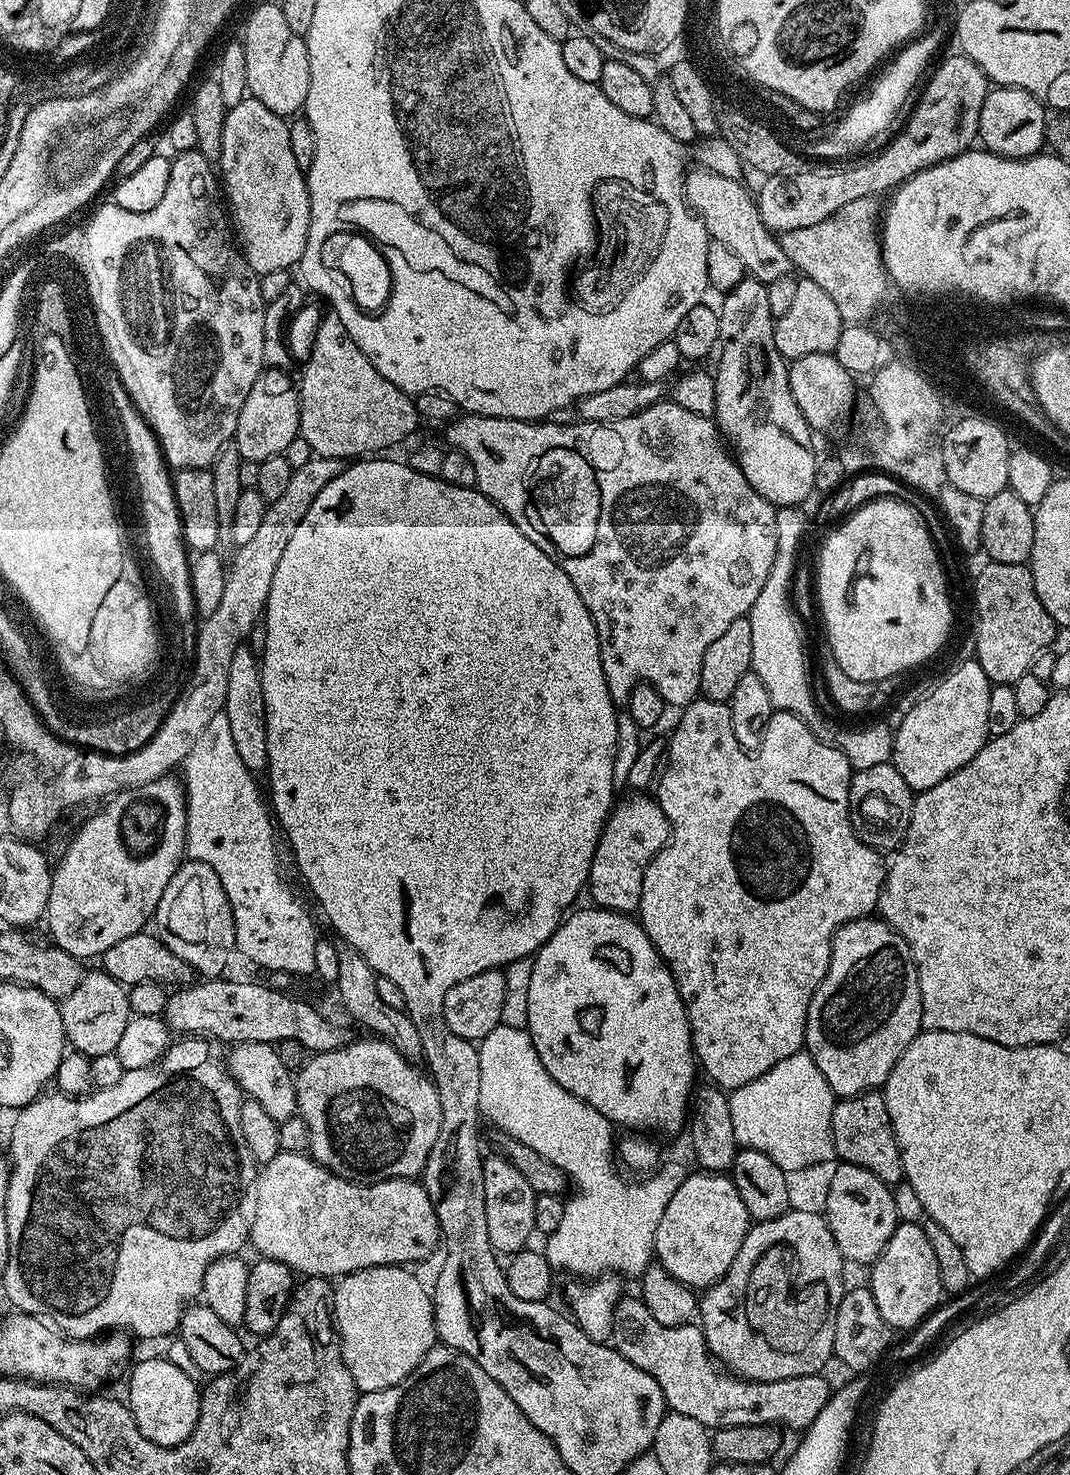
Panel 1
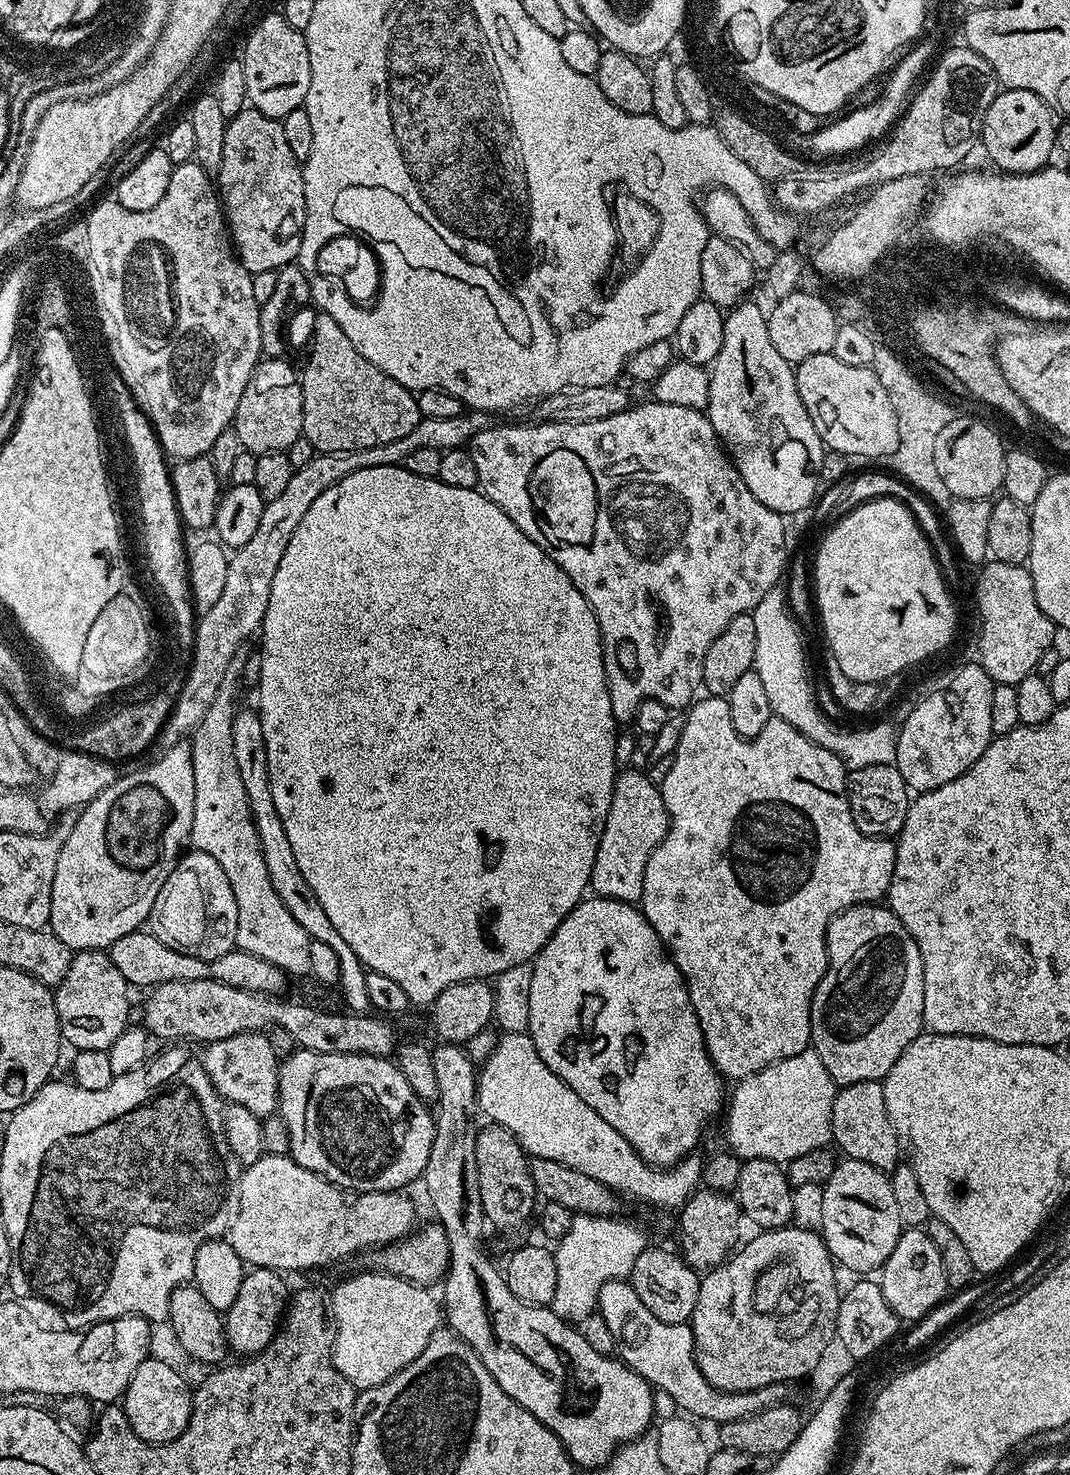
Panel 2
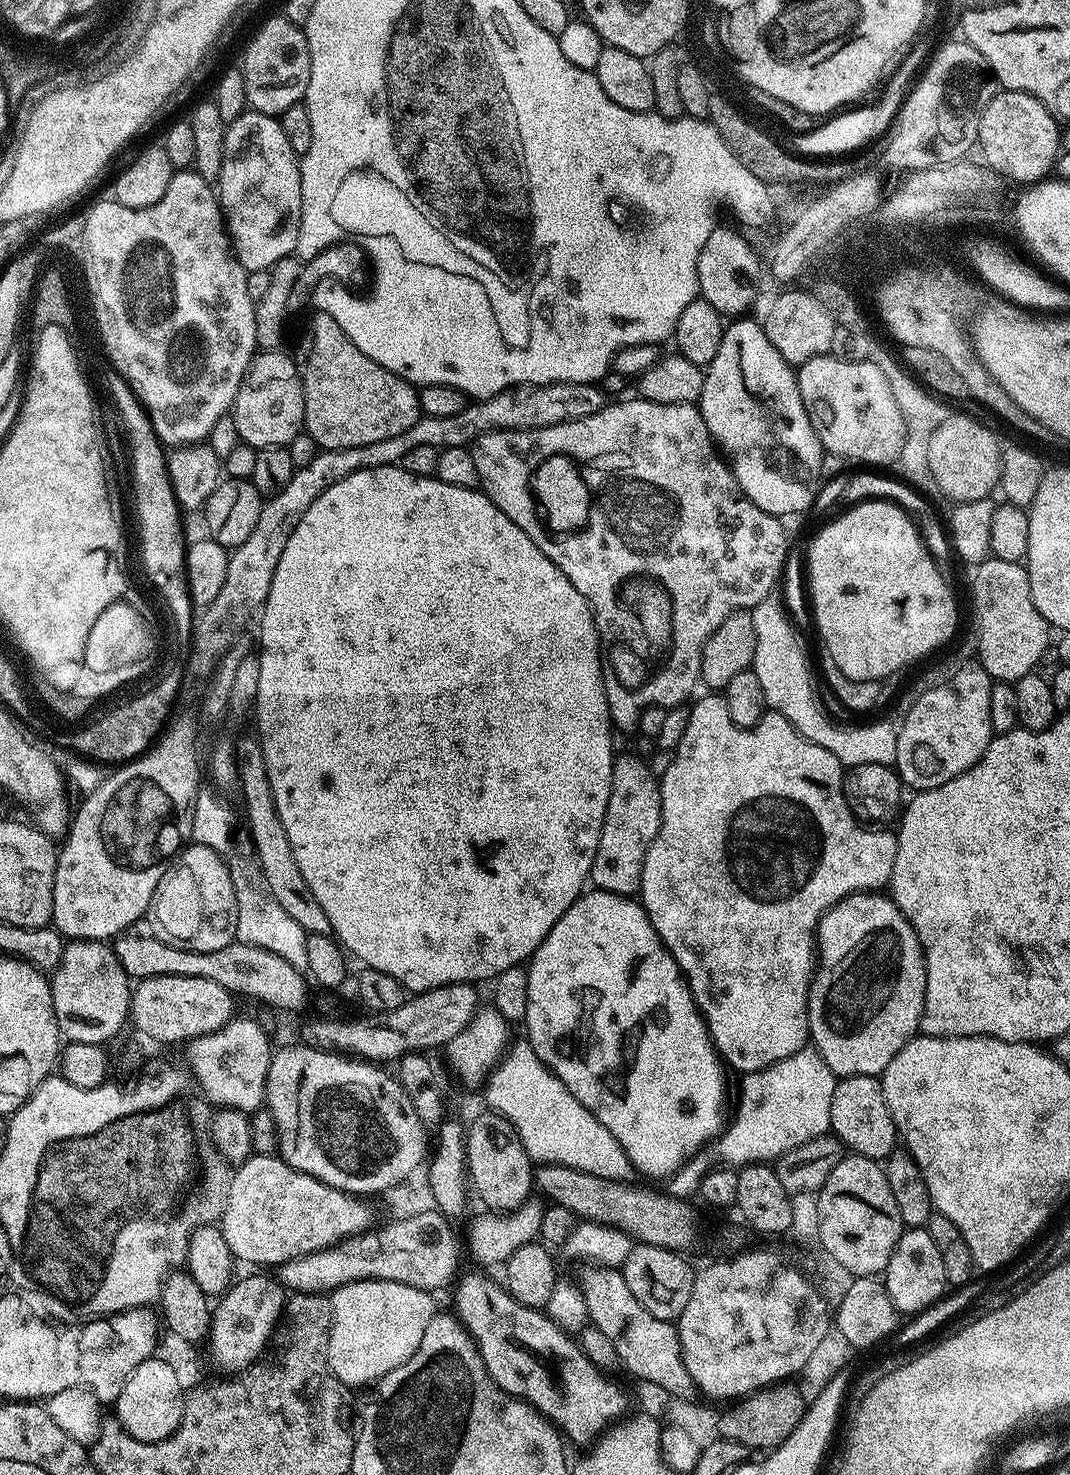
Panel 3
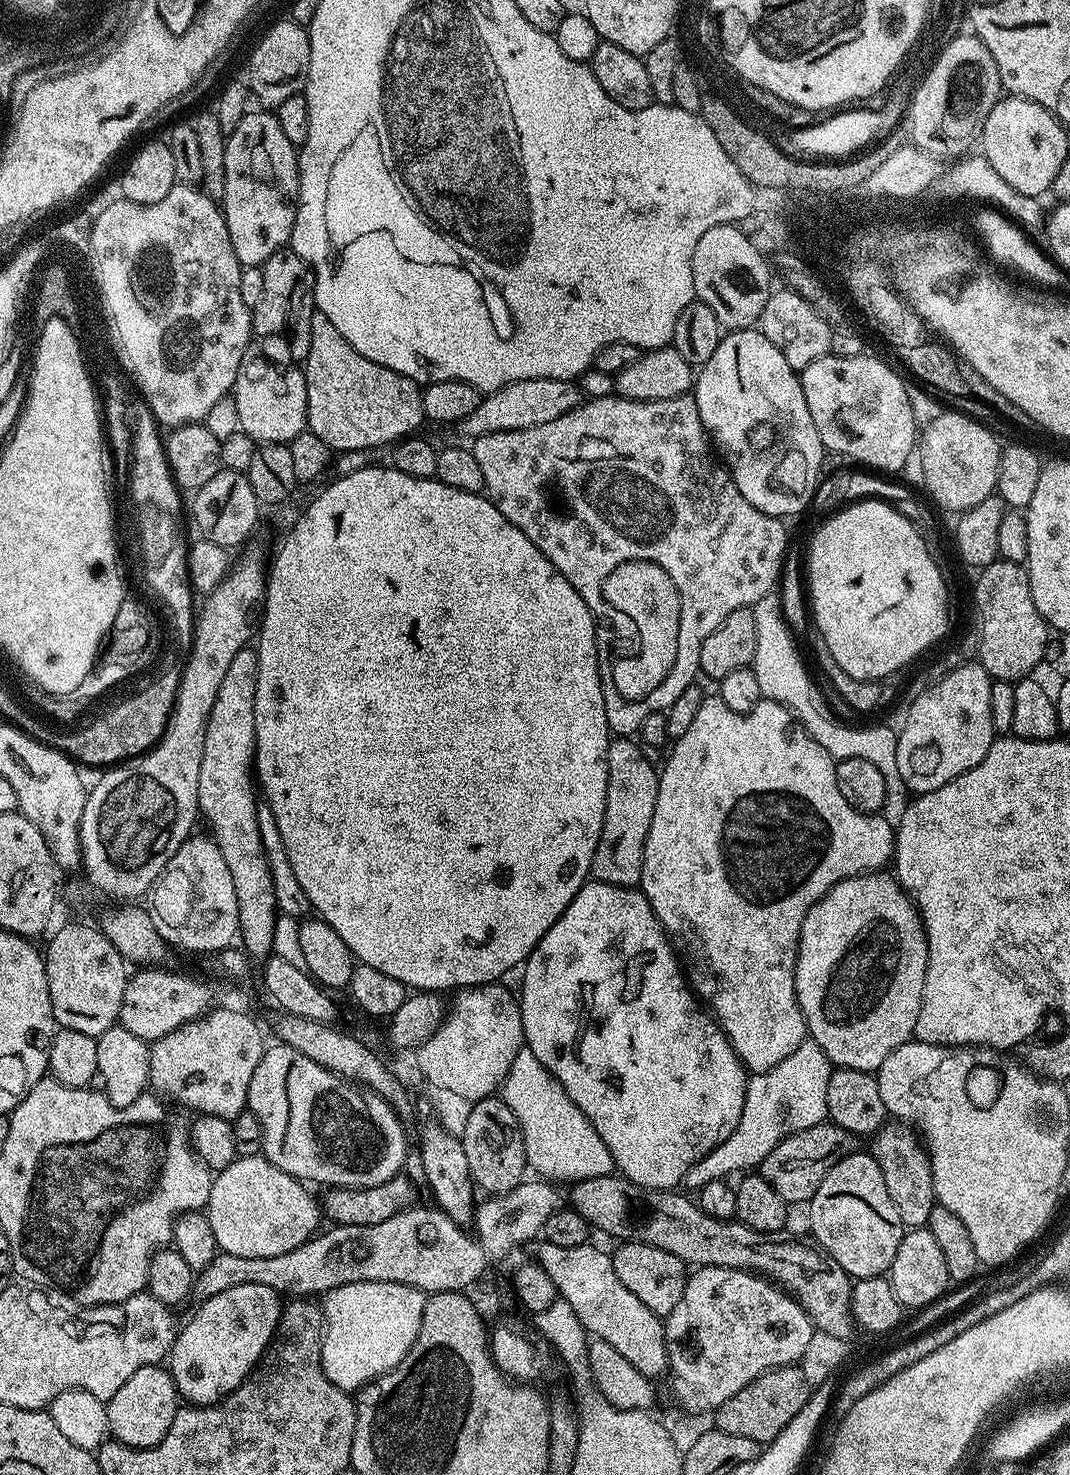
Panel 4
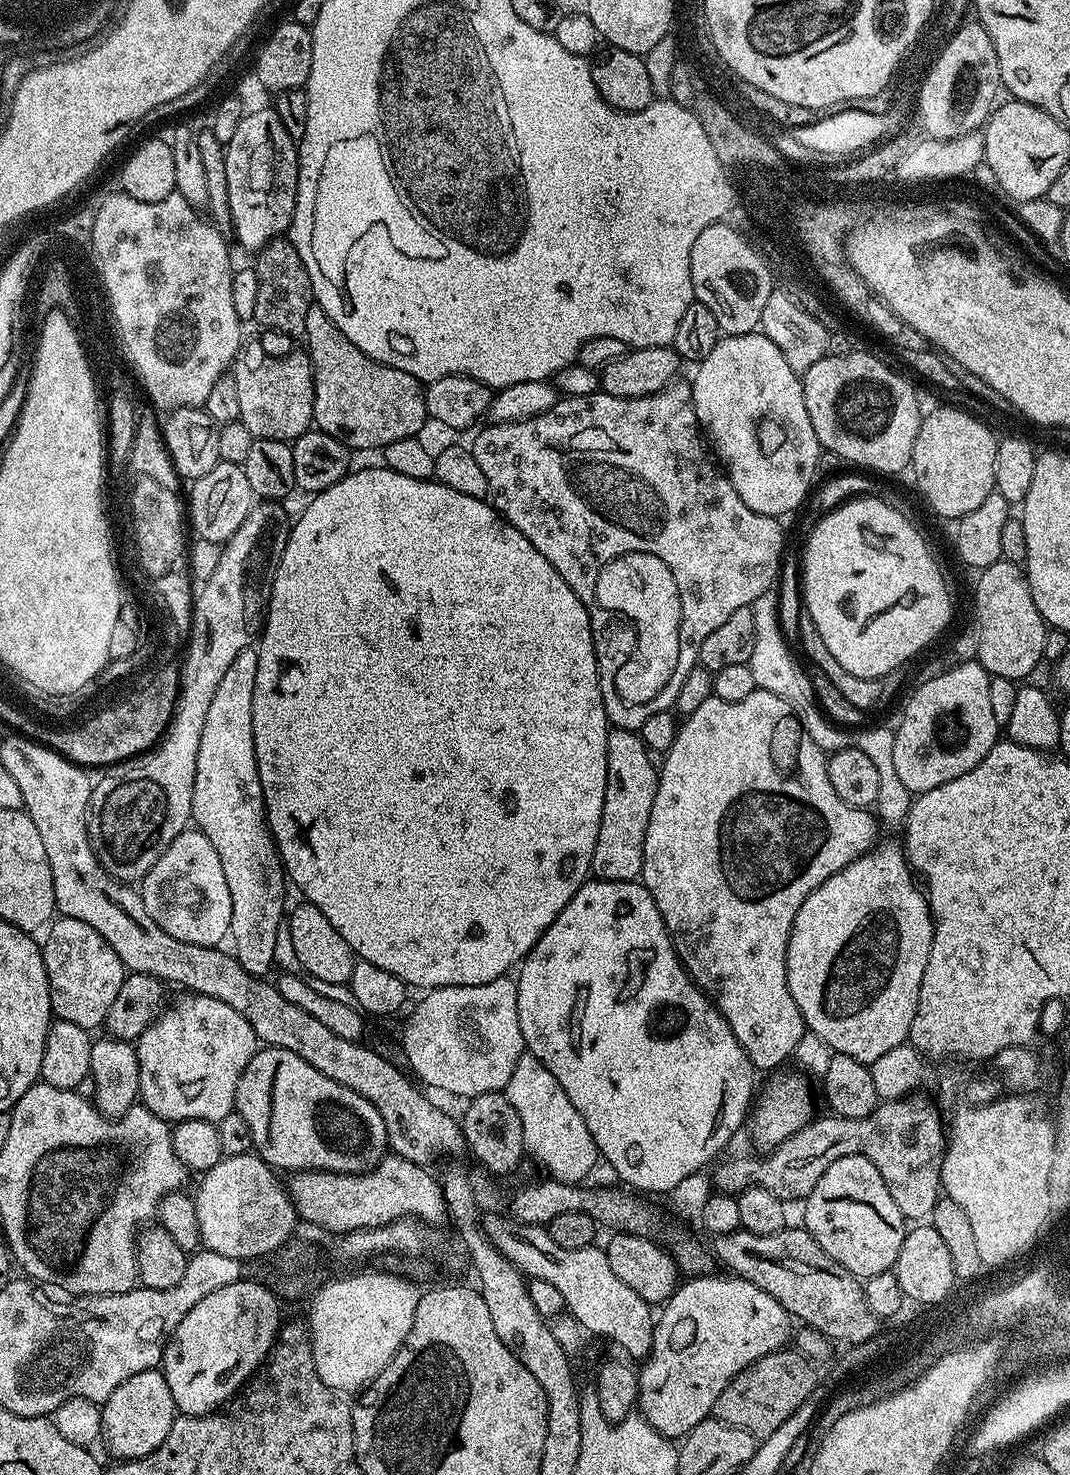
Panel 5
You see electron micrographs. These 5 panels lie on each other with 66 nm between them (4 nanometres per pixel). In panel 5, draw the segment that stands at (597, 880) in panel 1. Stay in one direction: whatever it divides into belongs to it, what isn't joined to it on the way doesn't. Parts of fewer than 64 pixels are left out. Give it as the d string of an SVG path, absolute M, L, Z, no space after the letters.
M612 728L606 742L606 794L591 875L598 880L636 880L644 871L644 839L660 781L657 765L639 735Z

